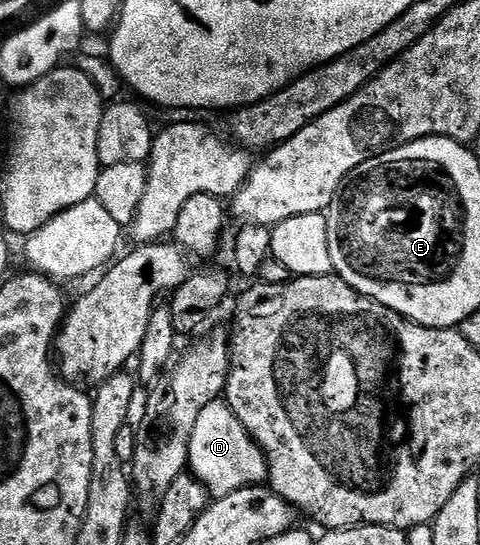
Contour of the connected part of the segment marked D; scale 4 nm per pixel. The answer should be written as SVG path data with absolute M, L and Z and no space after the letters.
M219 399L204 408L195 422L195 430L191 430L188 471L197 477L210 497L216 498L240 488L264 485L269 474L269 461L260 446L249 437L239 418L235 418L229 405Z

